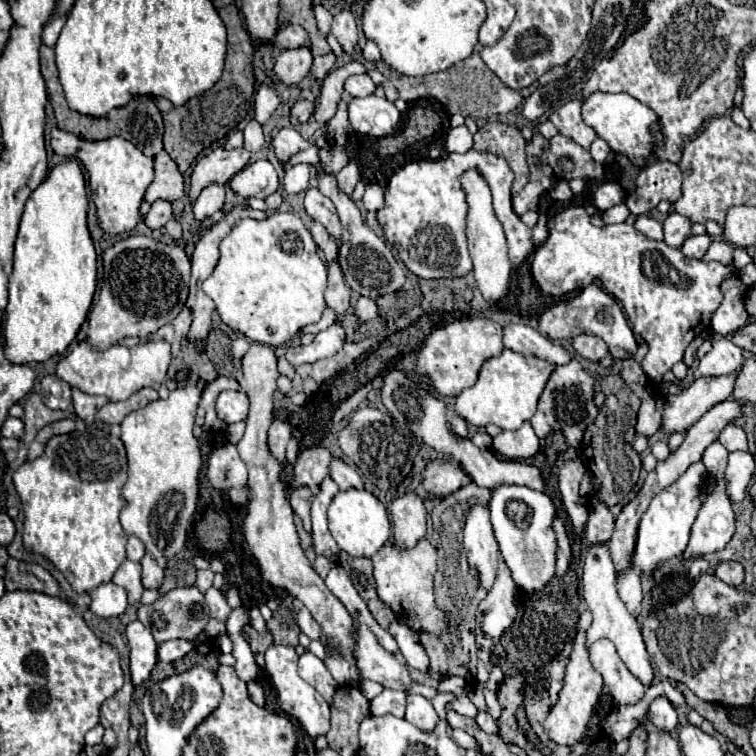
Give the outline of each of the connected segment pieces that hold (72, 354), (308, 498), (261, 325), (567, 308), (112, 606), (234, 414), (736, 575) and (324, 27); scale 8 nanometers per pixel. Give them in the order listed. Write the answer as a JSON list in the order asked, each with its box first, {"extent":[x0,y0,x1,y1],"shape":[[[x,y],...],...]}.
[{"extent":[55,342,171,400],"shape":[[[79,342],[73,350],[59,356],[55,372],[59,378],[79,388],[85,394],[103,394],[109,400],[127,400],[139,388],[151,386],[159,388],[163,384],[163,374],[167,374],[171,362],[171,346],[167,342],[145,342],[135,348],[111,346],[103,352],[91,348],[89,342]]]},{"extent":[289,486,313,534],"shape":[[[303,486],[303,488],[297,488],[295,492],[291,492],[289,500],[291,500],[291,506],[293,510],[299,514],[299,518],[303,520],[303,526],[305,530],[311,534],[311,518],[309,518],[309,508],[311,508],[311,502],[313,502],[313,490]]]},{"extent":[203,212,327,346],"shape":[[[275,212],[265,220],[243,218],[219,244],[219,262],[213,274],[203,282],[203,292],[215,302],[221,320],[251,338],[253,342],[267,346],[287,344],[299,330],[307,324],[319,322],[323,310],[327,308],[323,292],[327,288],[327,268],[317,254],[317,244],[311,232],[305,228],[303,220],[291,212]]]},{"extent":[539,284,637,360],"shape":[[[595,284],[585,286],[575,298],[571,298],[567,302],[559,302],[559,304],[553,304],[553,306],[545,308],[539,316],[539,332],[549,336],[551,340],[575,338],[579,334],[599,336],[607,342],[609,352],[619,360],[633,358],[635,352],[637,352],[637,340],[633,336],[633,330],[631,330],[627,318],[625,318],[621,302],[615,296],[611,296],[609,292],[605,292],[603,288],[595,286]]]},{"extent":[89,582,127,616],"shape":[[[105,582],[99,588],[91,590],[91,606],[89,610],[97,616],[119,616],[123,614],[127,608],[127,592],[125,588],[113,584],[113,582]]]},{"extent":[215,390,249,424],"shape":[[[225,390],[217,396],[215,410],[217,410],[219,420],[223,420],[227,424],[241,422],[247,418],[247,412],[249,412],[249,398],[245,392]]]},{"extent":[715,562,745,586],"shape":[[[721,562],[715,568],[715,576],[721,578],[729,586],[739,586],[739,584],[743,584],[745,570],[743,570],[743,566],[739,562]]]},{"extent":[315,6,331,38],"shape":[[[315,6],[315,18],[317,18],[317,26],[323,38],[327,38],[329,28],[331,28],[331,14],[323,8],[323,6]]]}]

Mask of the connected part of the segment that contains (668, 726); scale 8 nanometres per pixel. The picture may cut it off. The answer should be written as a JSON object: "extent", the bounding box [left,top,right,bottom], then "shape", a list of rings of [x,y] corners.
{"extent":[649,698,677,732],"shape":[[[655,698],[649,706],[649,714],[651,722],[659,728],[659,730],[665,730],[665,732],[671,732],[675,726],[677,726],[677,710],[675,706],[667,700],[667,698]]]}

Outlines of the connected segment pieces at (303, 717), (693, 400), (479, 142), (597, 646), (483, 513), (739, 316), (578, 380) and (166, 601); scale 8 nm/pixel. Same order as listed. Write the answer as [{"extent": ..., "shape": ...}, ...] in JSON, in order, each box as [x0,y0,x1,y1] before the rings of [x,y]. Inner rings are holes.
[{"extent":[265,644,331,740],"shape":[[[273,644],[265,652],[265,672],[269,674],[273,688],[277,692],[279,708],[283,712],[287,712],[291,718],[295,718],[301,724],[301,728],[309,734],[309,738],[315,740],[317,736],[327,734],[327,728],[331,728],[331,724],[329,724],[329,704],[323,700],[323,696],[313,686],[309,686],[297,674],[297,660],[299,660],[299,656],[297,656],[295,648]]]},{"extent":[661,374,737,434],"shape":[[[737,374],[699,378],[689,388],[681,390],[681,394],[669,394],[663,406],[661,430],[665,434],[687,432],[687,428],[691,428],[699,416],[731,396],[735,378]]]},{"extent":[473,120,529,194],"shape":[[[493,120],[481,126],[473,134],[473,140],[479,152],[491,150],[495,154],[503,154],[515,172],[513,194],[517,194],[517,190],[523,190],[523,186],[529,180],[529,166],[527,166],[527,156],[525,156],[527,142],[521,136],[521,130],[517,126],[509,126],[505,122]]]},{"extent":[589,638,647,704],"shape":[[[603,638],[593,642],[589,646],[589,660],[591,666],[603,676],[603,682],[617,700],[617,704],[635,704],[643,698],[647,688],[627,670],[611,640]]]},{"extent":[463,506,499,590],"shape":[[[473,506],[465,522],[465,540],[463,540],[467,562],[477,576],[479,588],[491,590],[497,578],[499,566],[499,546],[491,528],[489,510],[483,506]]]},{"extent":[711,276,747,336],"shape":[[[739,276],[729,278],[721,284],[723,300],[719,308],[711,316],[711,326],[721,336],[731,336],[735,330],[739,330],[747,322],[747,310],[745,310],[745,286],[741,284]]]},{"extent":[529,360,599,448],"shape":[[[573,360],[567,366],[557,366],[543,388],[543,394],[537,404],[537,412],[531,416],[529,424],[533,426],[533,430],[539,438],[545,438],[553,430],[561,430],[565,434],[567,444],[573,448],[579,448],[587,426],[593,424],[593,420],[599,412],[599,408],[593,404],[593,396],[595,396],[593,378],[589,374],[585,374],[583,366],[577,360]]]},{"extent":[139,586,209,642],"shape":[[[183,586],[183,588],[175,588],[167,594],[163,594],[157,602],[149,604],[149,606],[139,606],[139,620],[143,622],[145,628],[151,630],[153,638],[157,642],[165,642],[165,640],[173,640],[173,638],[185,638],[185,640],[195,640],[199,632],[203,632],[203,628],[209,622],[209,608],[205,604],[203,594],[199,592],[199,588],[195,586]],[[153,616],[161,616],[167,626],[165,628],[157,628],[153,624]]]}]

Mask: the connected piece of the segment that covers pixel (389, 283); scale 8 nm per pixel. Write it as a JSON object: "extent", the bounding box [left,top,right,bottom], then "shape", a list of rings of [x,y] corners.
{"extent":[317,170,405,300],"shape":[[[317,170],[317,180],[319,180],[319,190],[333,200],[337,214],[339,214],[341,232],[343,232],[343,244],[339,248],[339,266],[345,276],[345,282],[355,292],[359,292],[361,296],[367,296],[371,300],[377,300],[377,296],[381,296],[381,294],[391,294],[391,292],[401,290],[401,286],[405,282],[405,272],[403,272],[401,264],[395,260],[387,242],[381,236],[377,236],[363,222],[363,216],[361,216],[359,208],[355,206],[355,202],[343,190],[339,190],[335,174],[327,174],[323,170]]]}

